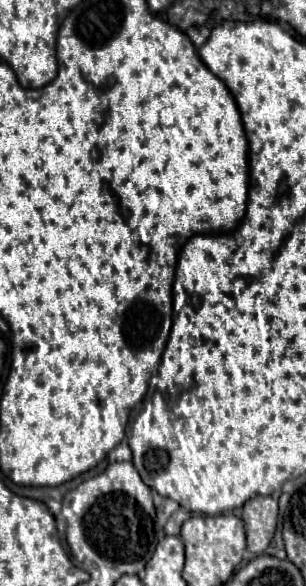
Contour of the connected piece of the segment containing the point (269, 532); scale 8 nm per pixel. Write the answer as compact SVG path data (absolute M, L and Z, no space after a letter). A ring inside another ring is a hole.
M260 495L244 503L242 519L246 523L248 551L260 555L272 541L278 519L278 499L274 495Z

